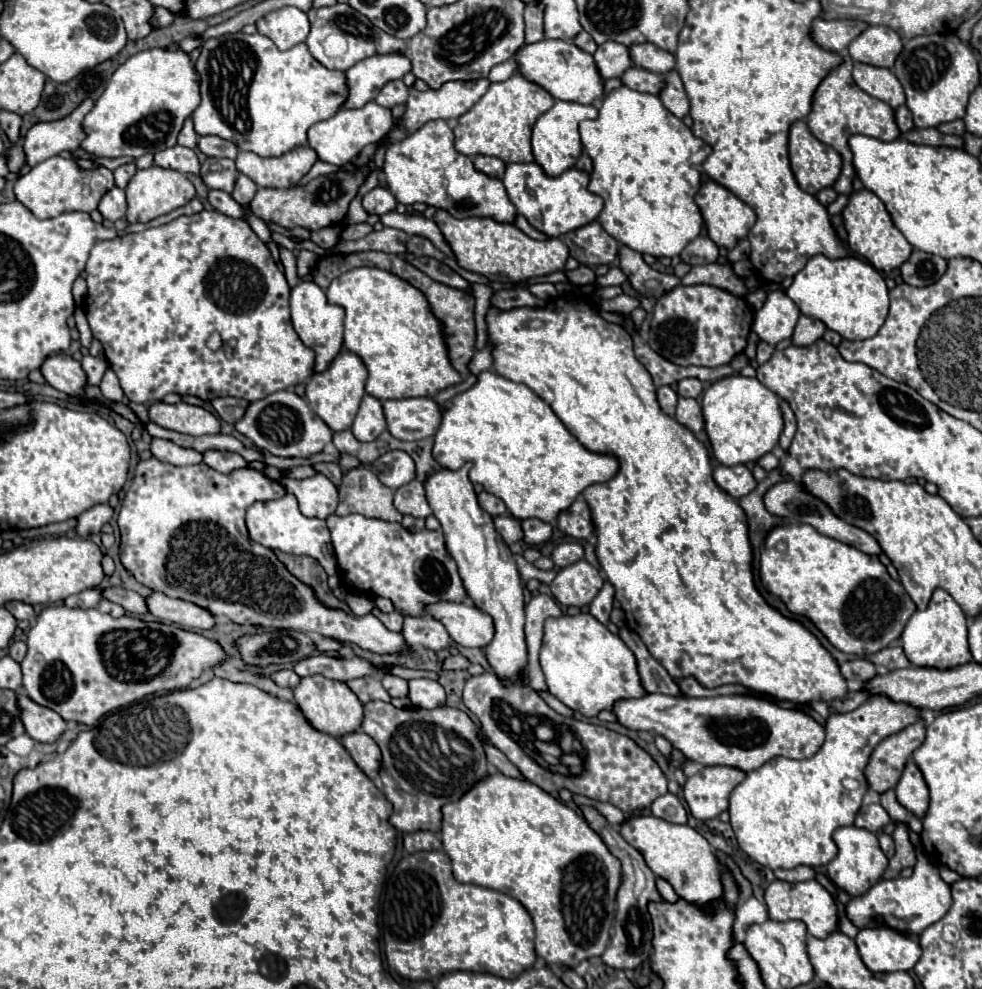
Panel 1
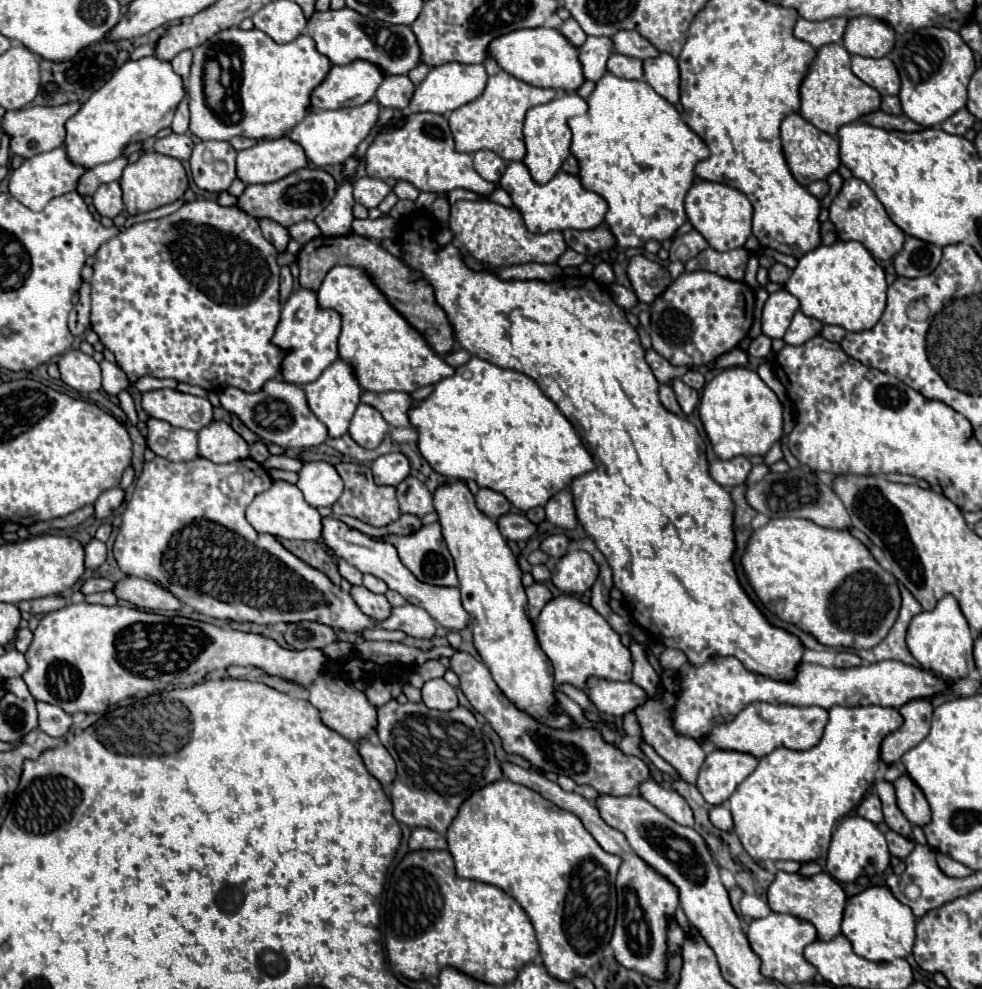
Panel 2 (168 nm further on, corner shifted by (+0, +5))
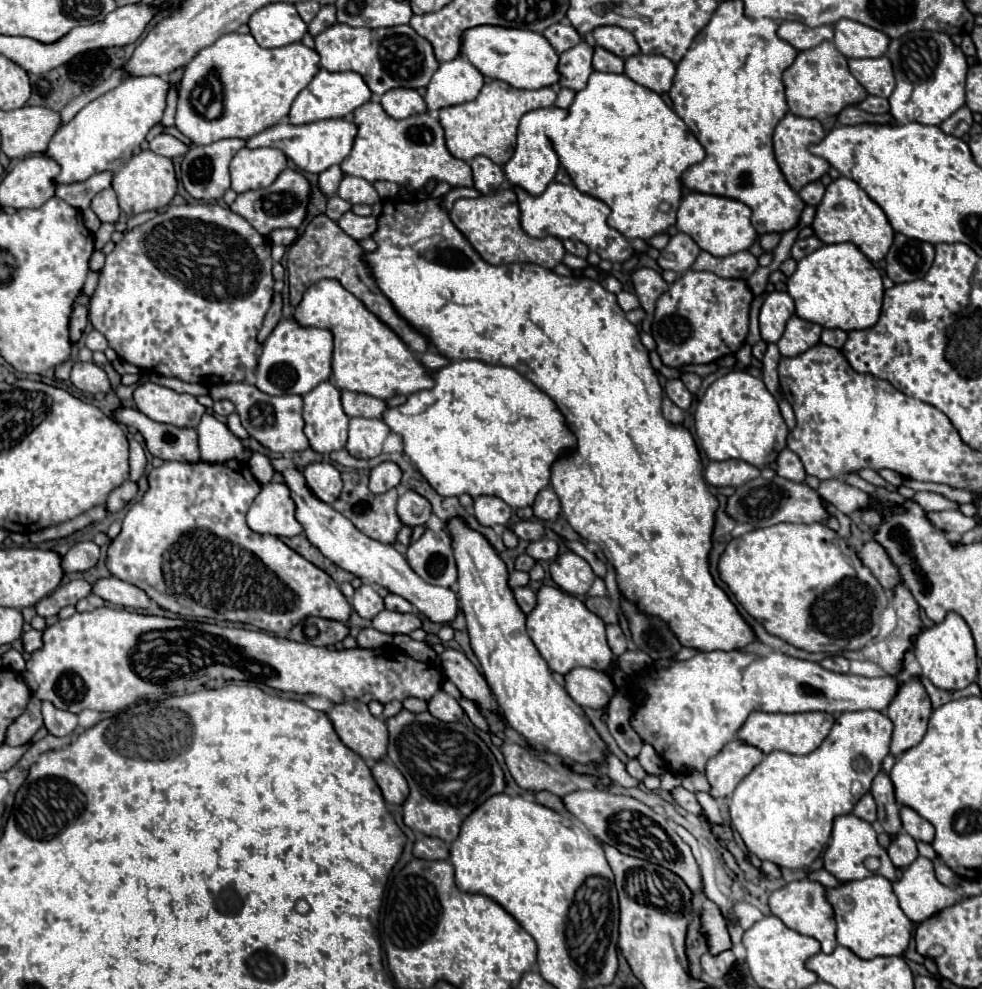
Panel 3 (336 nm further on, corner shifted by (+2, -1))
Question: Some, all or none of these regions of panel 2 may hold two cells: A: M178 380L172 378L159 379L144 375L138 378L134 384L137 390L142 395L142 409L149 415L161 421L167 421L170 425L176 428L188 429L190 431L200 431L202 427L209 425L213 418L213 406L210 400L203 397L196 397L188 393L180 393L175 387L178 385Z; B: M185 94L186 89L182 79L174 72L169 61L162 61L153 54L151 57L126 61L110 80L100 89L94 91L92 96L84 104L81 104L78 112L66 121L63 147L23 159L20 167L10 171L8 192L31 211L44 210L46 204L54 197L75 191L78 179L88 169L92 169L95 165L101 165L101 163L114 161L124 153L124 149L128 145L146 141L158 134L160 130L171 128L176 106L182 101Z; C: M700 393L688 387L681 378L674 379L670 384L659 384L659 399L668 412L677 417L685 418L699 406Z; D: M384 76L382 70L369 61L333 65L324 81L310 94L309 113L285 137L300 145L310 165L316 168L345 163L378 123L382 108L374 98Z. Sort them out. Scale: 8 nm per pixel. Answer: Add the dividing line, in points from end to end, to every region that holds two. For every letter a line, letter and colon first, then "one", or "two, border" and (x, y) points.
A: two, border (175, 388), (155, 388), (141, 394)
B: two, border (63, 147), (66, 157), (73, 164), (87, 169)
C: two, border (670, 384), (675, 399), (685, 416)
D: two, border (373, 100), (371, 99), (357, 106), (310, 110)

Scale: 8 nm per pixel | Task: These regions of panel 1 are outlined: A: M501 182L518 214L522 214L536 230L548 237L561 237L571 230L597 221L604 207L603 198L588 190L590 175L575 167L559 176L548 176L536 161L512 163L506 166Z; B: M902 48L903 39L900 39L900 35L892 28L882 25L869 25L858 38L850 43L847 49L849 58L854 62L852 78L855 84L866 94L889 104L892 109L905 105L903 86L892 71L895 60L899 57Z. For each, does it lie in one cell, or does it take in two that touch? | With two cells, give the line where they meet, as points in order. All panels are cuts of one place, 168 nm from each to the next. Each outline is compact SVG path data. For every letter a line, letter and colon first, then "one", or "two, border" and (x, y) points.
A: one
B: two, border (854, 62), (887, 67), (891, 70)

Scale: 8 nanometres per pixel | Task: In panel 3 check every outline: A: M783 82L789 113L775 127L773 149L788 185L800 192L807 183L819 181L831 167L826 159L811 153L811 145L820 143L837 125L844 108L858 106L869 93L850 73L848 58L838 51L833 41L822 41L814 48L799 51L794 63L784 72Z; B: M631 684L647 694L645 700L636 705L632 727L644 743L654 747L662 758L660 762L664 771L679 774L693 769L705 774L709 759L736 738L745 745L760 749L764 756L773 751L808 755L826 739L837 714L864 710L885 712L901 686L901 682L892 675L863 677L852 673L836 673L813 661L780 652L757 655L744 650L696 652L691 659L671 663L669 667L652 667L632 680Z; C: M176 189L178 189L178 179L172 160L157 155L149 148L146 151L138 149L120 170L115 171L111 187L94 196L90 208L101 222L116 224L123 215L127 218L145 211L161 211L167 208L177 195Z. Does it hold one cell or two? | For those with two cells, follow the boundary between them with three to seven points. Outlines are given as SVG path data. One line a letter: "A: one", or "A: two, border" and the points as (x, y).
A: two, border (789, 113), (791, 112), (805, 118), (815, 118), (824, 127), (826, 132)
B: two, border (834, 716), (818, 710), (793, 713), (755, 710), (739, 726), (737, 737)
C: two, border (111, 185), (117, 200), (122, 215)

